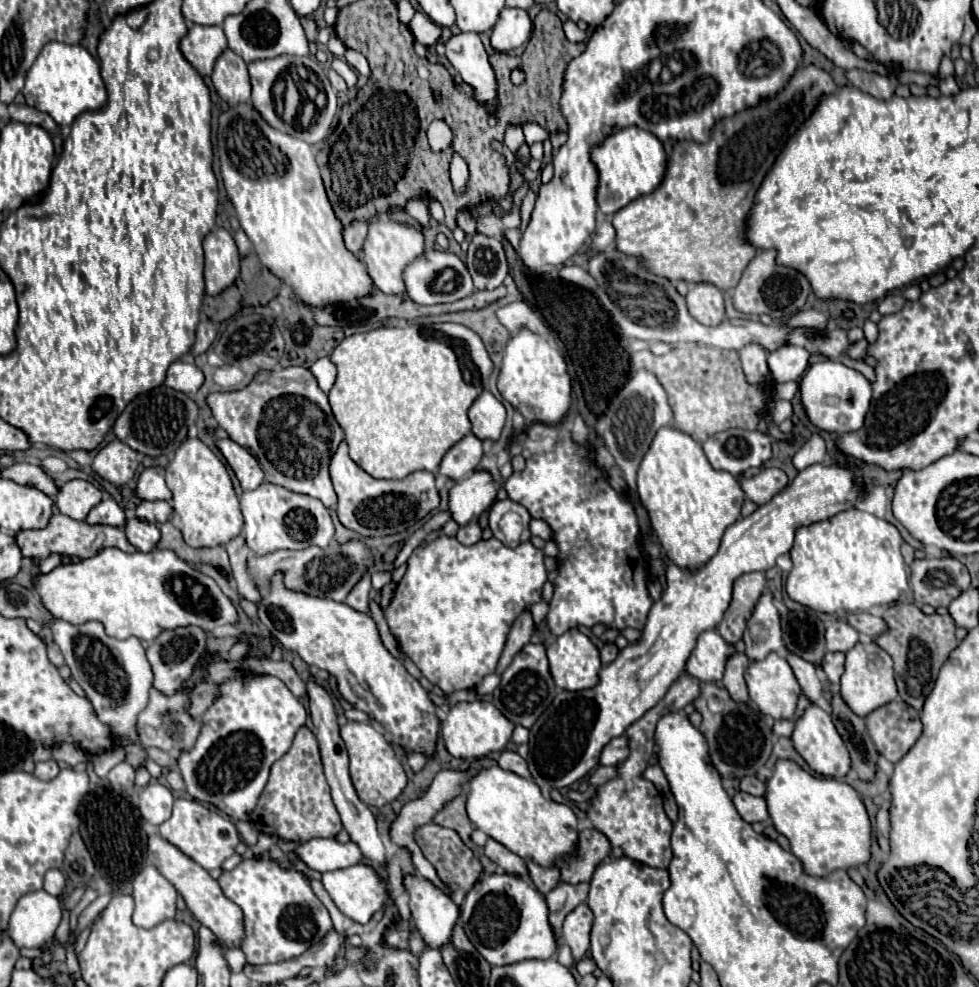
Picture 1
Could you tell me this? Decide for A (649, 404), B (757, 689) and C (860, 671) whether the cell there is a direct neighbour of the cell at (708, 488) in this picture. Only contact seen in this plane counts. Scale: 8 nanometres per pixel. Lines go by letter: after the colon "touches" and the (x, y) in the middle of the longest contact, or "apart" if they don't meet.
A: touches (646, 451)
B: apart
C: apart

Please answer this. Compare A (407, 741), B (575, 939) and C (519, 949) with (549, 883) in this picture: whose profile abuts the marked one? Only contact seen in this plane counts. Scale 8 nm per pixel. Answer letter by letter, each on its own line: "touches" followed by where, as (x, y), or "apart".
A: apart
B: apart
C: touches (536, 887)

